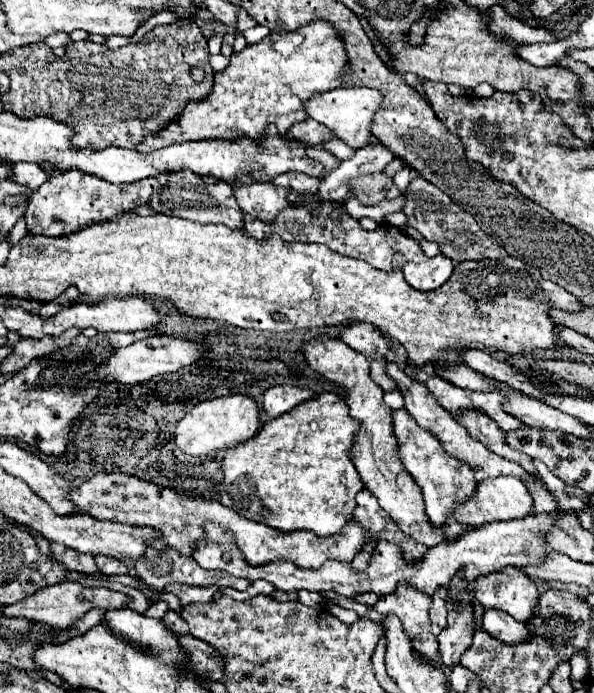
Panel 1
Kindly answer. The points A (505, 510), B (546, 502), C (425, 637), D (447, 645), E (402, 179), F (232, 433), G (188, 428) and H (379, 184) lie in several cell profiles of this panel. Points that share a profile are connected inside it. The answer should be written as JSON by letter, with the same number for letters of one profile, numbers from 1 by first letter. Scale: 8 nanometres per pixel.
{"A":1,"B":2,"C":3,"D":4,"E":5,"F":6,"G":6,"H":7}

